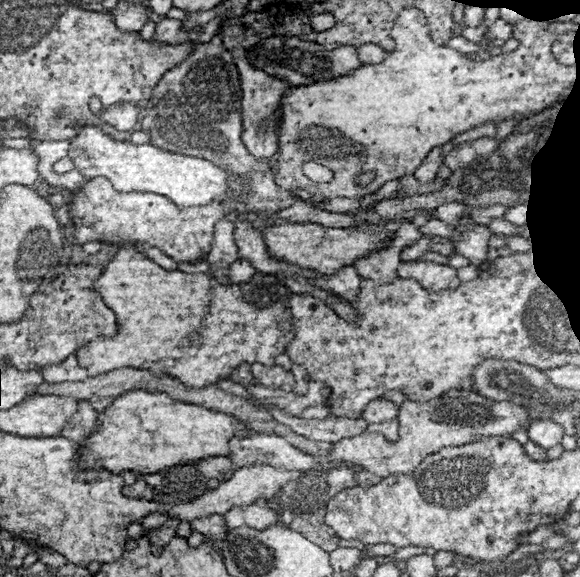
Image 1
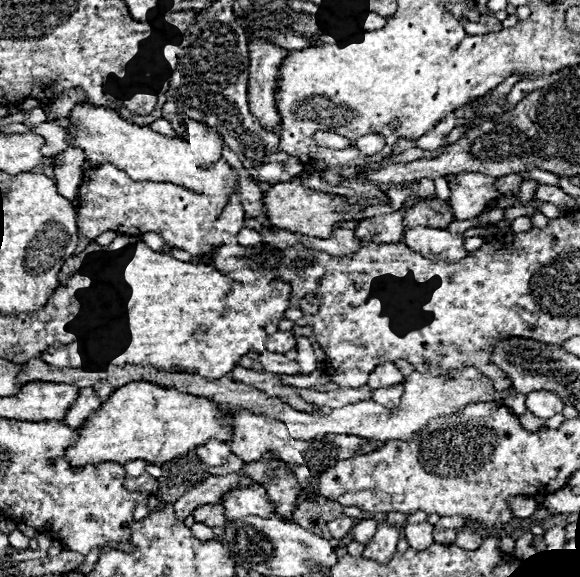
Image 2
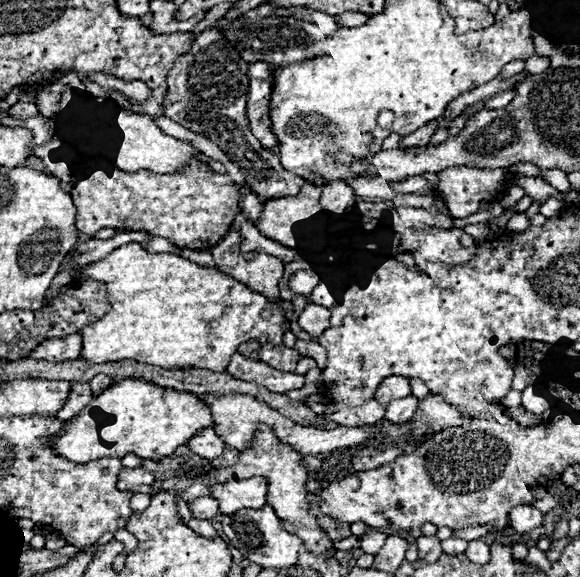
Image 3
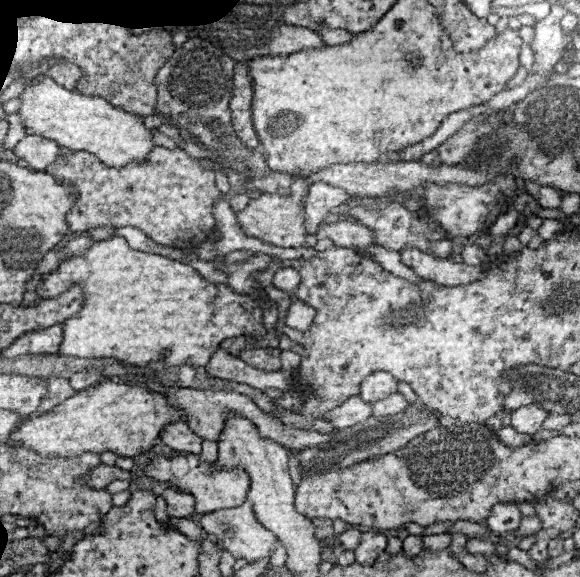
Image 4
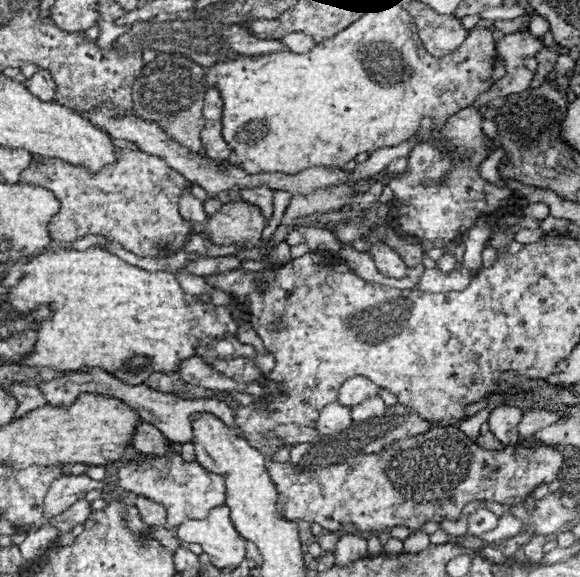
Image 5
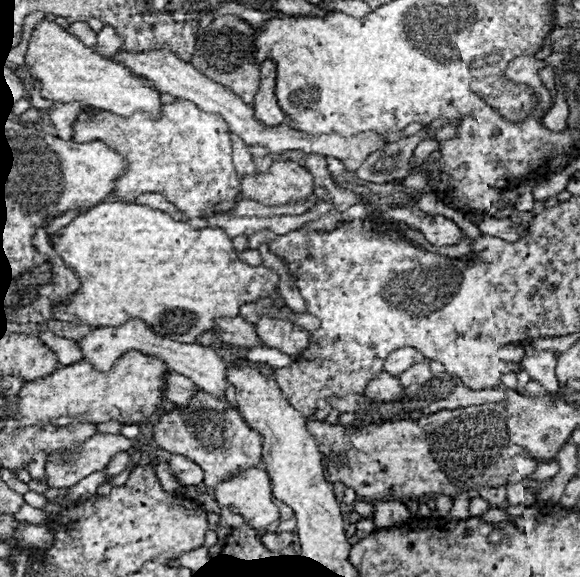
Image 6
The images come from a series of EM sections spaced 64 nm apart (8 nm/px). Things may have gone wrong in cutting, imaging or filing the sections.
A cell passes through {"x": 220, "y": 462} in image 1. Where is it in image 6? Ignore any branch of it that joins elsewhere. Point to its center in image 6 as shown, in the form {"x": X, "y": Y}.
{"x": 181, "y": 392}

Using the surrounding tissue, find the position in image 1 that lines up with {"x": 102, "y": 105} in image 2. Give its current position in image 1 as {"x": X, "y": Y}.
{"x": 87, "y": 118}

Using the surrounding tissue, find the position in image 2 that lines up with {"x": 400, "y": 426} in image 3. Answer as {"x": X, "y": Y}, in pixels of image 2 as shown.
{"x": 393, "y": 411}

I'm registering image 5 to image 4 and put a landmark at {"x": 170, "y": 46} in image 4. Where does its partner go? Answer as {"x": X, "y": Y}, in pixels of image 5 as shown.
{"x": 144, "y": 53}

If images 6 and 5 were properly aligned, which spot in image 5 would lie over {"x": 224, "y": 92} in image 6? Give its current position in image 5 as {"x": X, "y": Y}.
{"x": 166, "y": 133}

